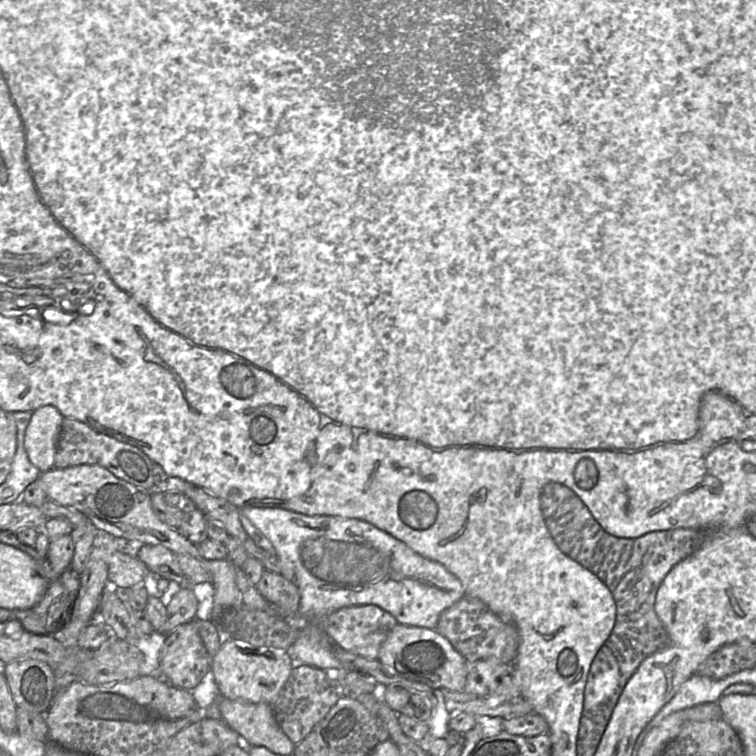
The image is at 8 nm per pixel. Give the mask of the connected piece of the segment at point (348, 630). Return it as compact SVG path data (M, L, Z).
M368 604L340 608L322 618L320 623L334 642L335 647L341 647L348 652L368 659L378 659L381 645L387 639L391 630L398 624L398 621L382 608Z

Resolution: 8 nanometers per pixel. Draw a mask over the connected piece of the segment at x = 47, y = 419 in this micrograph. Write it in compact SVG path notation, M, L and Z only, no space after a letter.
M45 405L32 412L25 430L24 448L30 462L40 472L54 468L57 442L63 416L52 405Z

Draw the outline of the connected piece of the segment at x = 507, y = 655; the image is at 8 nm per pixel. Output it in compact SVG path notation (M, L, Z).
M468 595L441 613L436 631L470 662L495 658L502 663L513 664L518 653L519 632L515 625L503 621L481 600Z

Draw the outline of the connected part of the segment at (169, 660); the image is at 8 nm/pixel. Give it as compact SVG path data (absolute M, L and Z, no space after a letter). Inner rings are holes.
M195 620L162 637L159 673L173 687L192 690L211 669Z

